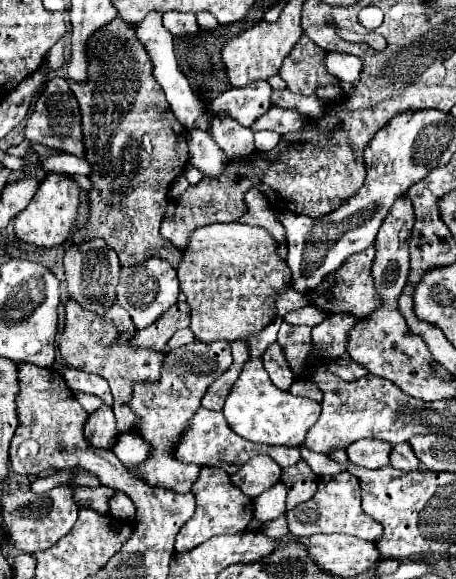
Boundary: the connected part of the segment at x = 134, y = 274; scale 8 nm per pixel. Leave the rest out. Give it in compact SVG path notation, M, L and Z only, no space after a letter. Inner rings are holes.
M153 257L129 269L121 267L121 281L117 285L117 303L129 313L137 329L145 329L151 323L155 323L169 307L177 303L177 295L179 295L177 271L167 261Z

